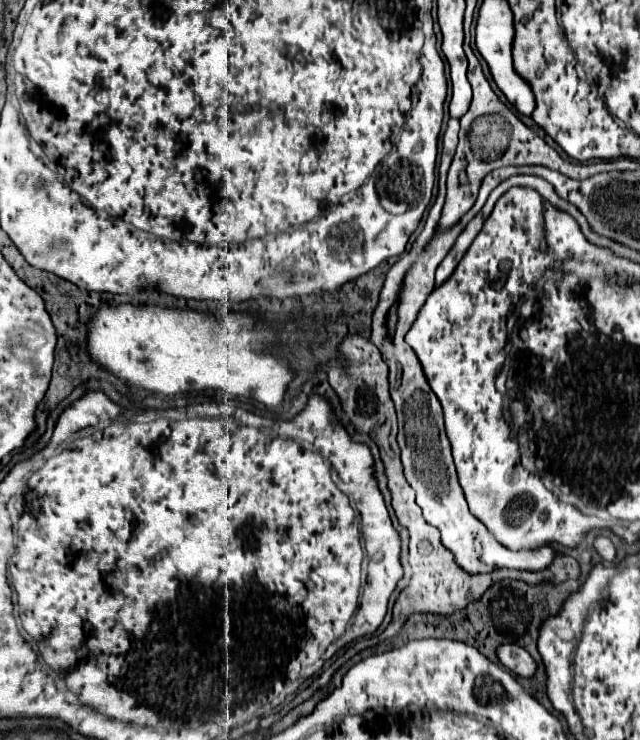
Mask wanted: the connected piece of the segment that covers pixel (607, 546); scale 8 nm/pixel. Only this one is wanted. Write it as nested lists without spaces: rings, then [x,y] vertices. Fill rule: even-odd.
[[[599,535],[599,537],[595,539],[595,551],[597,551],[605,561],[613,561],[613,559],[615,559],[615,547],[613,547],[613,543],[611,543],[607,537],[603,537],[603,535]]]

